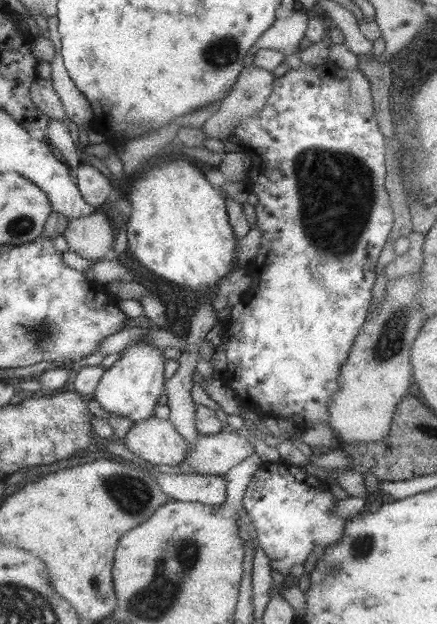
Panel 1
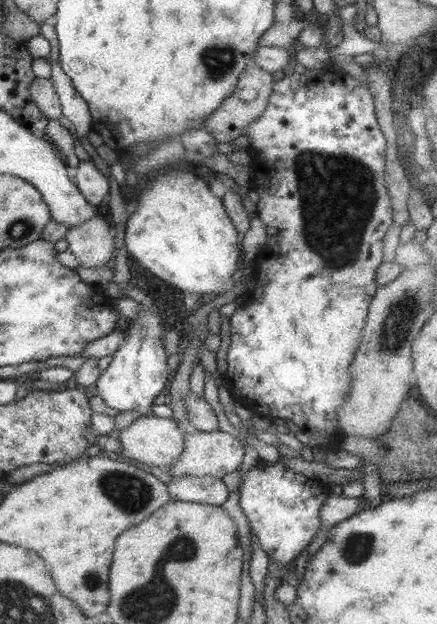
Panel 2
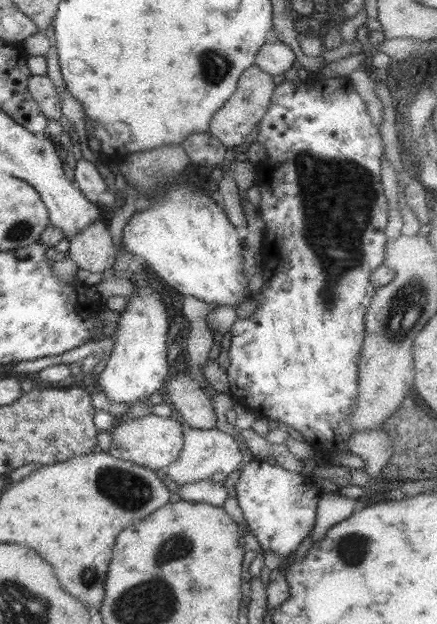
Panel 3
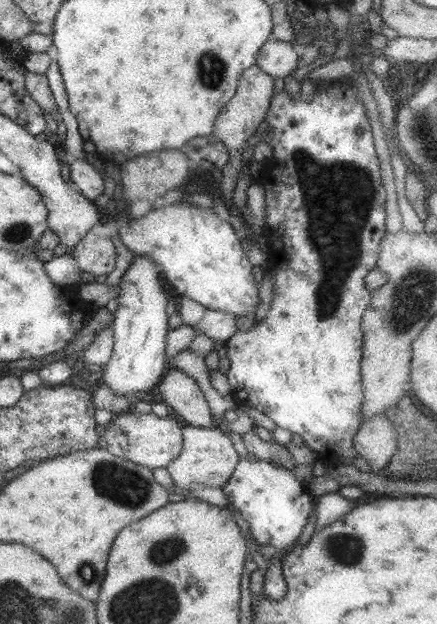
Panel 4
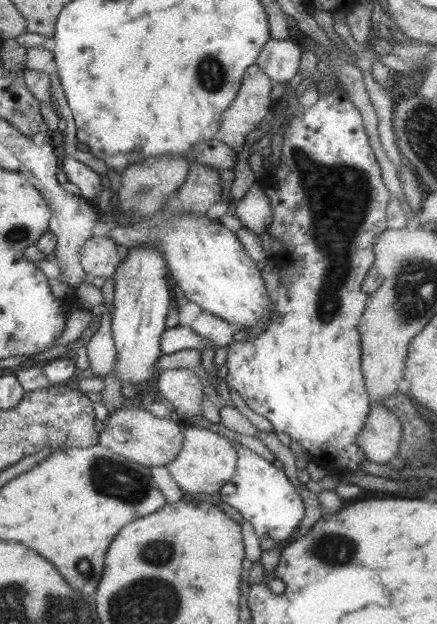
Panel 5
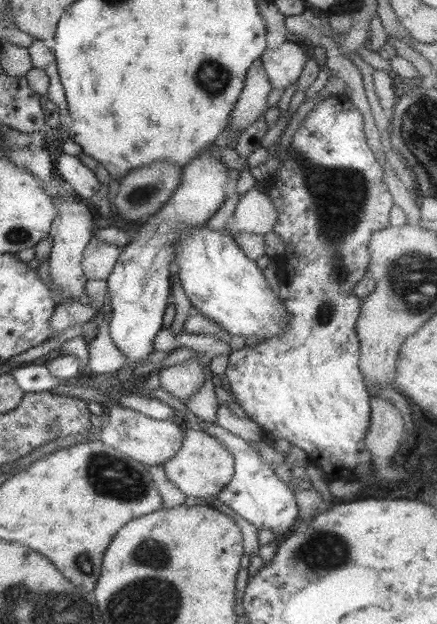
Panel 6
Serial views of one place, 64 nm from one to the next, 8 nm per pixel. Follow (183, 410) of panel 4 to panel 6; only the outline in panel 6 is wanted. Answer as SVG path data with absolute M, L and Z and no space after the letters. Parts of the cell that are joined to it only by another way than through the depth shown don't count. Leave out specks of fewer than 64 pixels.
M200 355L196 359L162 369L159 374L160 387L186 405L188 398L192 398L204 385L202 360L203 356Z

